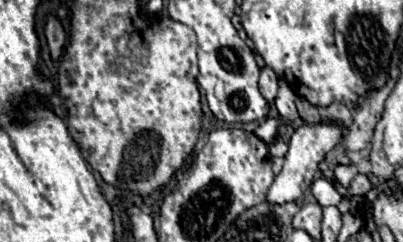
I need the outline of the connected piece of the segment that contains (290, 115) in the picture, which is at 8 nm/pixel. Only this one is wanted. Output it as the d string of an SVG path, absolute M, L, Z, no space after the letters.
M278 82L278 96L276 96L276 108L280 112L280 116L288 122L294 122L298 118L298 112L296 112L296 106L294 106L294 100L296 100L296 94L292 92L292 88L286 84L286 82Z

